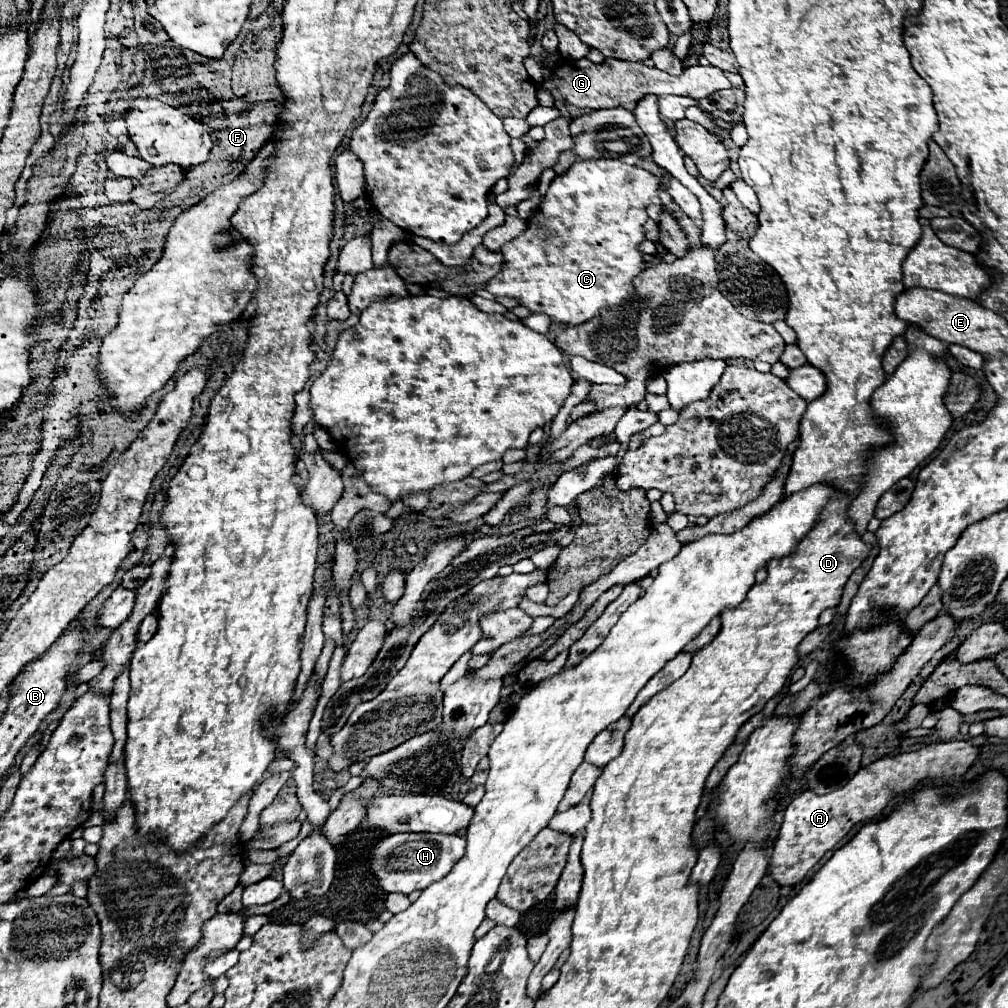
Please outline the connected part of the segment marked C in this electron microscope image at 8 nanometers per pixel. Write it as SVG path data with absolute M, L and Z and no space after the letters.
M580 159L580 161L574 161L566 173L562 175L556 175L554 181L550 183L540 207L538 207L538 215L534 211L534 215L528 219L528 229L508 241L504 247L502 247L502 255L506 257L504 265L502 265L502 271L492 279L488 281L486 285L486 291L490 291L492 295L496 297L512 297L512 299L518 299L520 305L524 305L526 309L530 309L532 313L544 313L548 315L550 319L556 319L560 323L566 323L566 325L580 325L584 321L590 321L594 317L600 315L600 311L604 309L612 309L612 307L618 307L620 303L628 301L632 295L634 295L634 277L638 277L644 269L646 269L646 261L644 261L644 253L638 249L642 241L646 241L646 231L644 231L644 223L648 221L648 205L652 203L658 203L658 191L660 191L660 179L656 175L652 175L650 171L642 169L642 167L636 167L636 165L626 165L624 161L620 159Z

